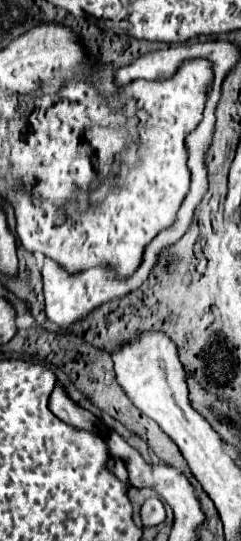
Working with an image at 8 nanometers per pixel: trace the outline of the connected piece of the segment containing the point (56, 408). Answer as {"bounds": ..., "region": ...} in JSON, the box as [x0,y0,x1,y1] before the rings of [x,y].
{"bounds":[48,382,98,430],"region":[[[56,382],[54,392],[50,394],[48,406],[50,406],[50,410],[52,410],[60,420],[64,420],[64,422],[68,422],[68,424],[72,424],[72,426],[76,426],[76,428],[84,428],[84,430],[94,430],[94,428],[98,428],[96,416],[94,416],[92,412],[80,408],[76,402],[72,402],[60,382]]]}

